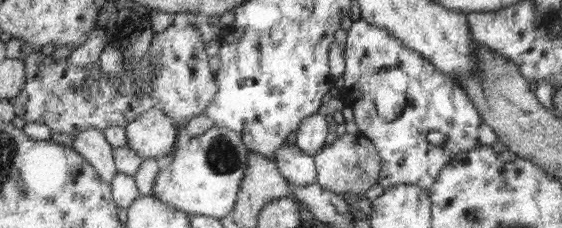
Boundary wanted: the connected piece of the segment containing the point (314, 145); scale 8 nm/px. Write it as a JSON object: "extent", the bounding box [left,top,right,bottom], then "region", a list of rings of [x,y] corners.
{"extent":[295,113,328,156],"region":[[[318,113],[303,120],[297,130],[297,138],[295,138],[297,147],[301,151],[315,156],[317,151],[321,151],[326,146],[328,123],[325,117]]]}

